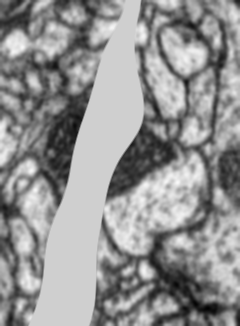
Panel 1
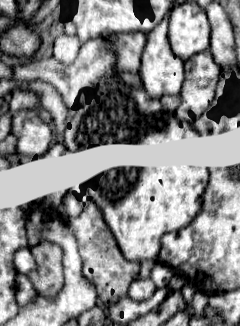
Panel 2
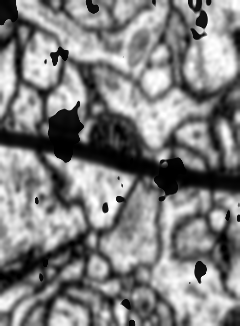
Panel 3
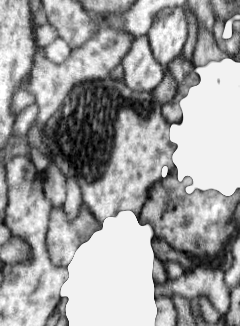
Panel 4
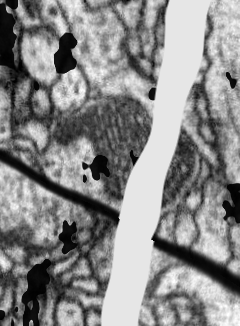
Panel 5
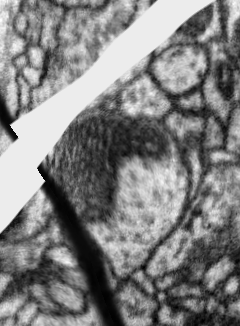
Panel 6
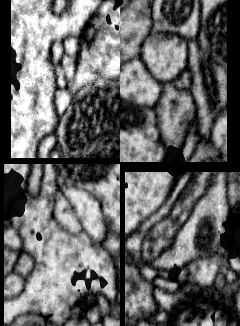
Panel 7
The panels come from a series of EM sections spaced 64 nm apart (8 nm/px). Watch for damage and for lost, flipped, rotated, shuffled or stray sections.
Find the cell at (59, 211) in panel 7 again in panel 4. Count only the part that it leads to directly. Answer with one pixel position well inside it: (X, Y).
(55, 181)

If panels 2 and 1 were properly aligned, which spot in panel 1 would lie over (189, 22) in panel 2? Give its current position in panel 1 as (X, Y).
(182, 43)

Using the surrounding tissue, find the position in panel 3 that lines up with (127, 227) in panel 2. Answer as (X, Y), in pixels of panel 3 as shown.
(111, 193)

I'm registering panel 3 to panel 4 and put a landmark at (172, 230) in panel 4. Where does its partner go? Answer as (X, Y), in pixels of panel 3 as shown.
(54, 233)

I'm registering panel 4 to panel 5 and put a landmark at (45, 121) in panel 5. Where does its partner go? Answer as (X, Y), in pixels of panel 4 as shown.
(167, 94)

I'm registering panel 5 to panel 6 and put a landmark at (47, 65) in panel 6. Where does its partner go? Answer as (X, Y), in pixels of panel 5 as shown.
(142, 63)

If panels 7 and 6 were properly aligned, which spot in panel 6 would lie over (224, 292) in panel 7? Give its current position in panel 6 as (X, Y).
(229, 301)

